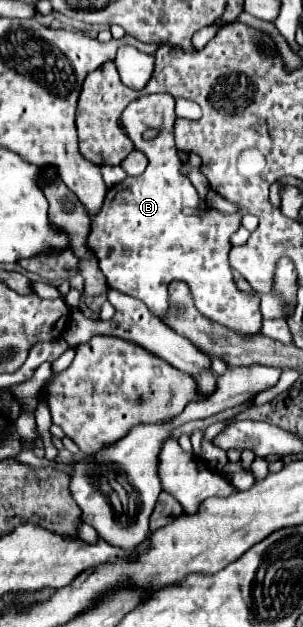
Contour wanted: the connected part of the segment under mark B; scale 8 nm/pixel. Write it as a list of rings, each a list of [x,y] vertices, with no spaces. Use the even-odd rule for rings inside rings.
[[[168,93],[142,95],[124,109],[126,133],[134,147],[148,157],[148,167],[142,175],[126,177],[108,189],[100,213],[92,219],[88,247],[96,251],[108,285],[144,301],[156,317],[162,317],[168,307],[168,283],[182,279],[190,285],[194,305],[204,317],[236,333],[248,333],[248,337],[262,333],[260,295],[240,291],[228,263],[230,237],[242,225],[242,215],[226,215],[210,205],[202,215],[184,213],[184,209],[200,209],[202,199],[190,179],[180,177],[182,163],[172,137],[174,119],[174,97]],[[150,127],[160,129],[160,135],[146,141],[142,133]]]

